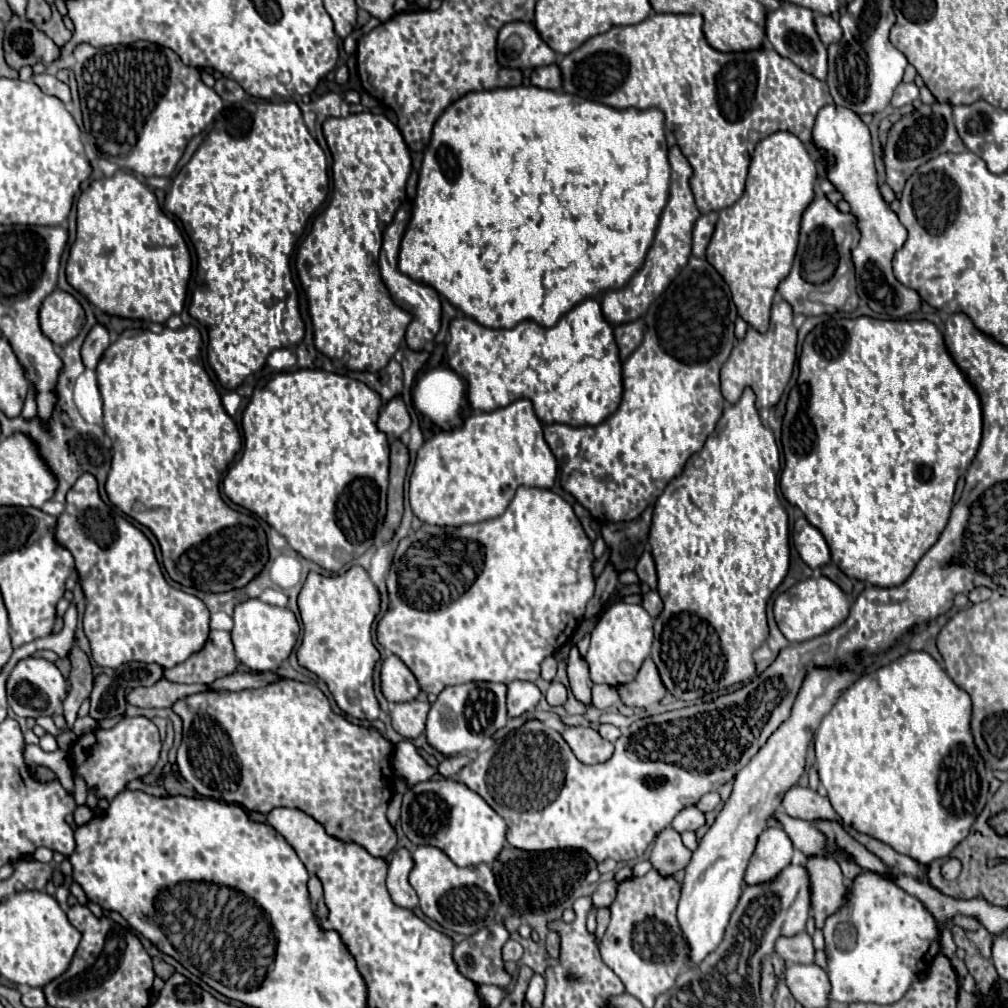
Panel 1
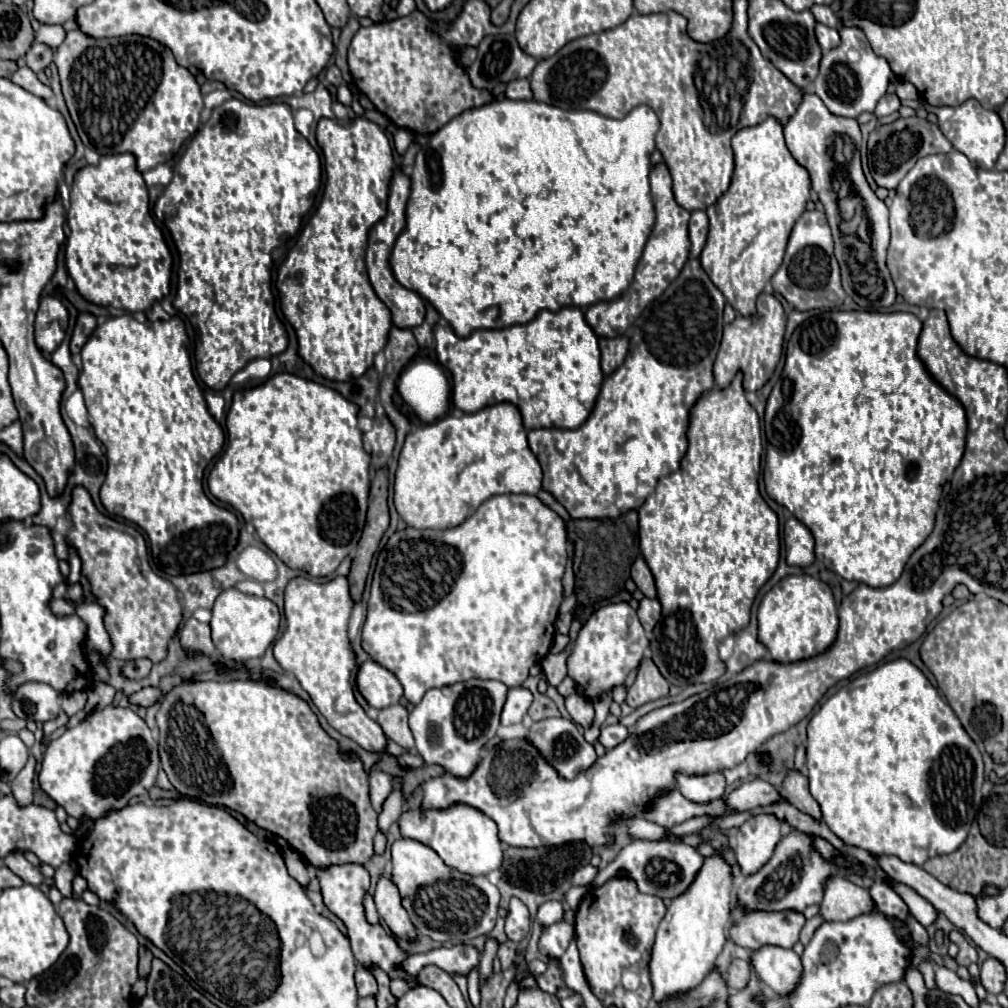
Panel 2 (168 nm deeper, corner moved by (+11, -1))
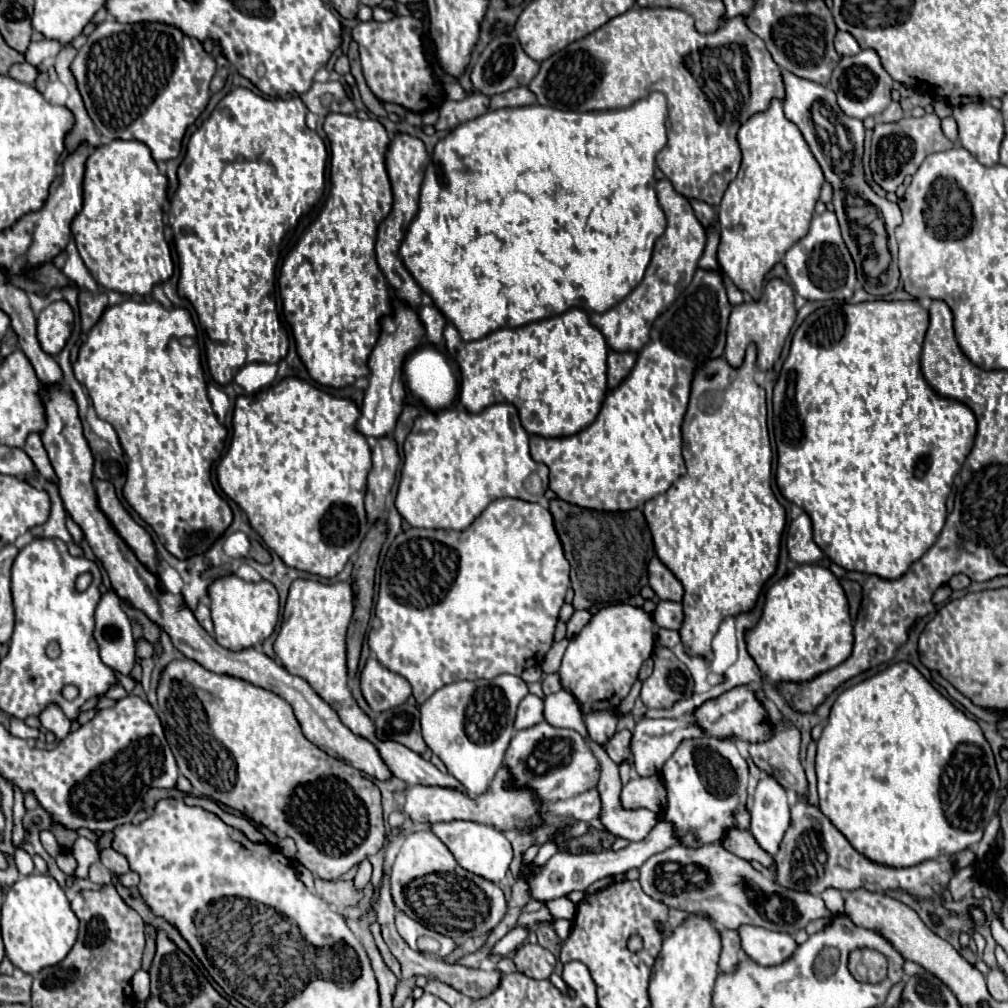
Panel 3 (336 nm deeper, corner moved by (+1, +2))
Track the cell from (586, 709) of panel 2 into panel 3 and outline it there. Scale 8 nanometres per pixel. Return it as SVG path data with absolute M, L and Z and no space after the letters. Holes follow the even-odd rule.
M594 712L594 714L586 716L588 734L600 746L604 746L614 736L616 722L618 722L618 718L612 712Z

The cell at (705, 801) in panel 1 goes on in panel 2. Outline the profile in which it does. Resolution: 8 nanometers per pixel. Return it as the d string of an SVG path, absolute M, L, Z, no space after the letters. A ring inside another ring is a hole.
M712 773L704 777L678 777L680 793L696 803L708 803L712 799L720 799L724 793L724 775Z

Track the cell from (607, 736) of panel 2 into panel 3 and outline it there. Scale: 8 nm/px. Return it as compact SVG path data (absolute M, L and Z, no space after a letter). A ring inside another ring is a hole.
M658 718L658 720L640 720L634 728L632 754L638 776L648 778L662 770L662 762L678 748L682 738L698 738L704 730L690 720Z

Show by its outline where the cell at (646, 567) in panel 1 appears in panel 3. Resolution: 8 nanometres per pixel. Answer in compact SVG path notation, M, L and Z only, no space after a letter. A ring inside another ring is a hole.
M655 555L652 562L648 564L648 585L660 600L672 600L672 602L680 602L684 588L680 584L680 580L672 574L670 568L666 568L658 557Z

